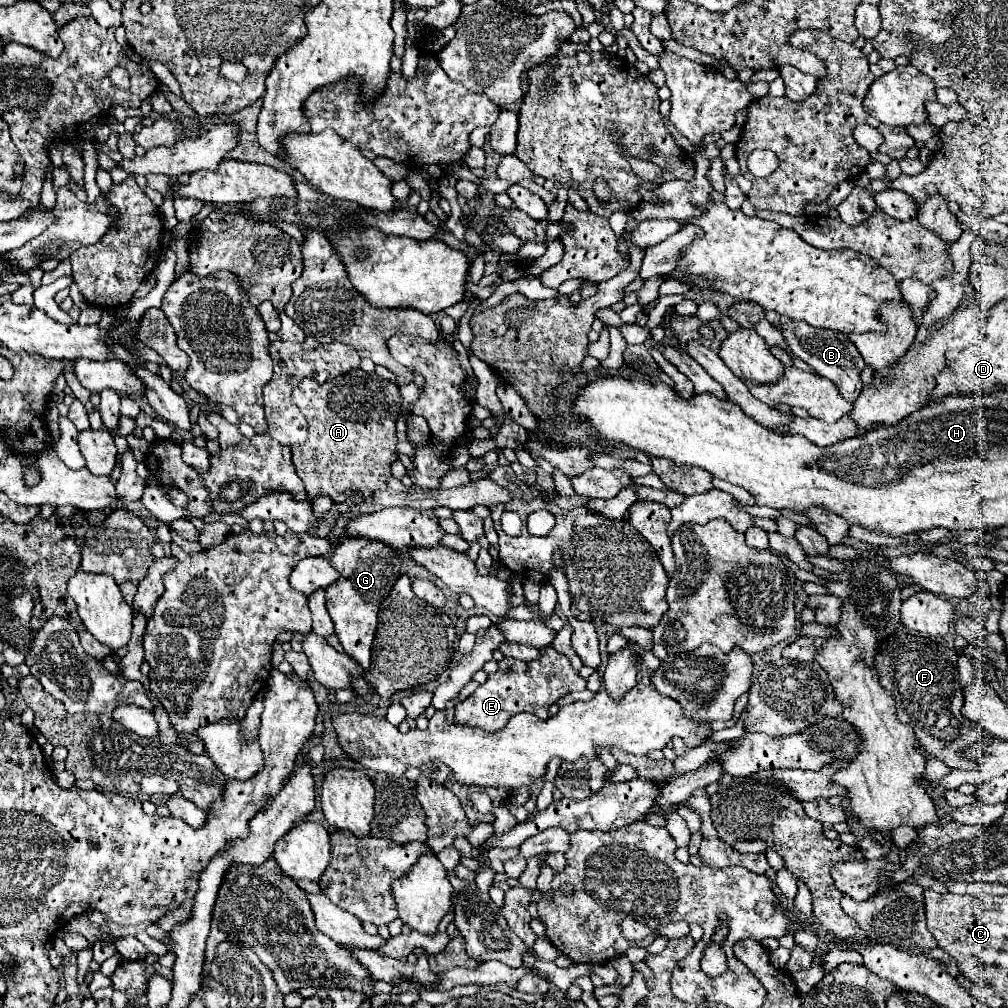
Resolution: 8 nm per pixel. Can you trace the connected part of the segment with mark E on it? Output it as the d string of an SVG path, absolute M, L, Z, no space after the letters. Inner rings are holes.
M550 646L542 650L538 662L528 664L516 658L502 658L498 666L498 672L490 674L488 680L478 686L470 698L456 706L456 722L478 726L486 732L496 732L504 728L516 712L530 712L544 720L548 718L548 706L554 704L560 696L586 688L586 680L580 678L580 674L572 668L570 660ZM506 668L512 668L512 672L506 674Z

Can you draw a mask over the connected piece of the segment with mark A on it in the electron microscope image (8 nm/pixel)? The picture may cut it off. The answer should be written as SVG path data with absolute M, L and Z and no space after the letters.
M358 368L324 384L302 380L296 384L292 400L310 426L304 446L292 448L296 472L310 498L330 496L334 502L346 502L354 490L384 490L388 486L390 466L398 458L396 420L402 404L398 384Z

